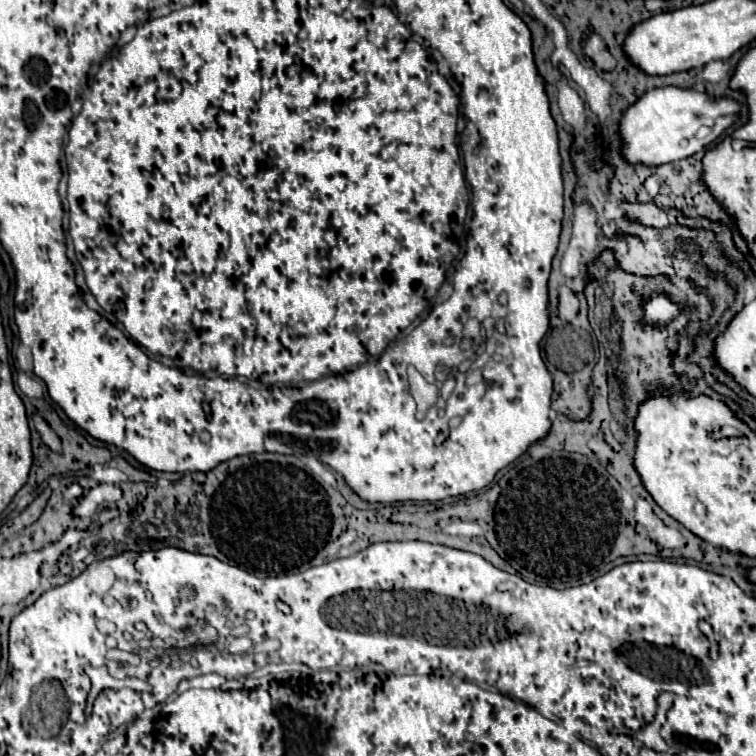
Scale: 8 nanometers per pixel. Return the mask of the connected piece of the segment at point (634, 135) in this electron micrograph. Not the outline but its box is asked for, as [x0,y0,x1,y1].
[620,86,740,166]

